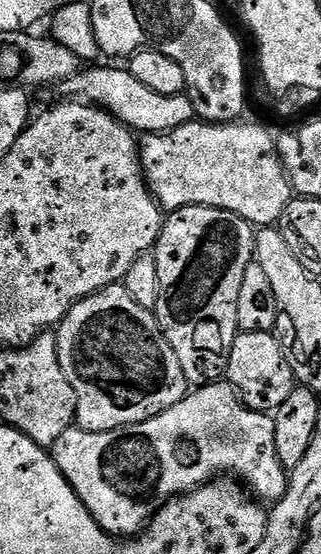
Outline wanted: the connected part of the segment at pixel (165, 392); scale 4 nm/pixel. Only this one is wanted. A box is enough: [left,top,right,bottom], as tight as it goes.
[57,283,189,432]

